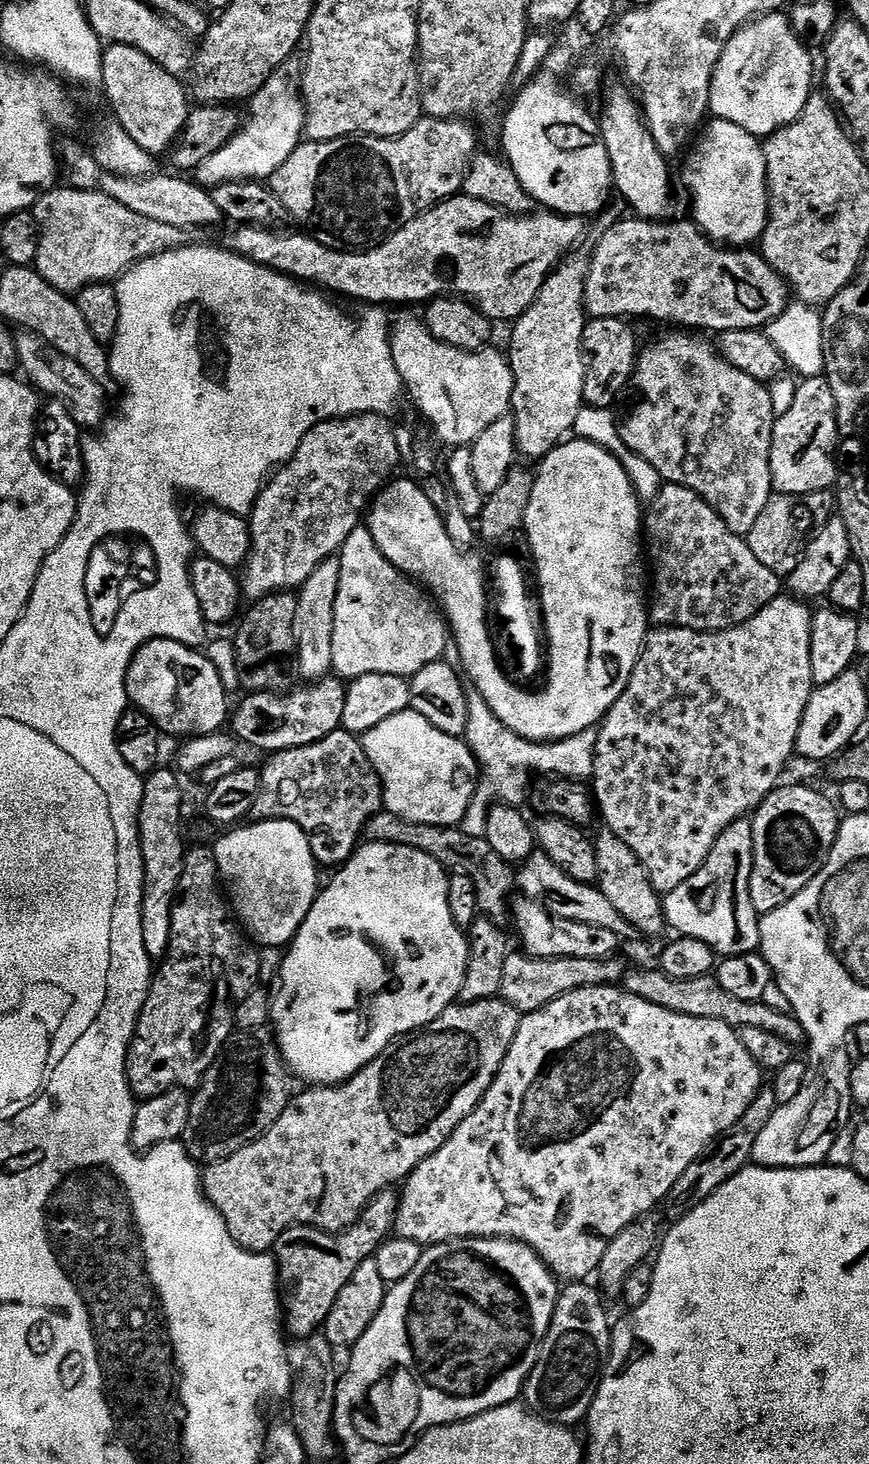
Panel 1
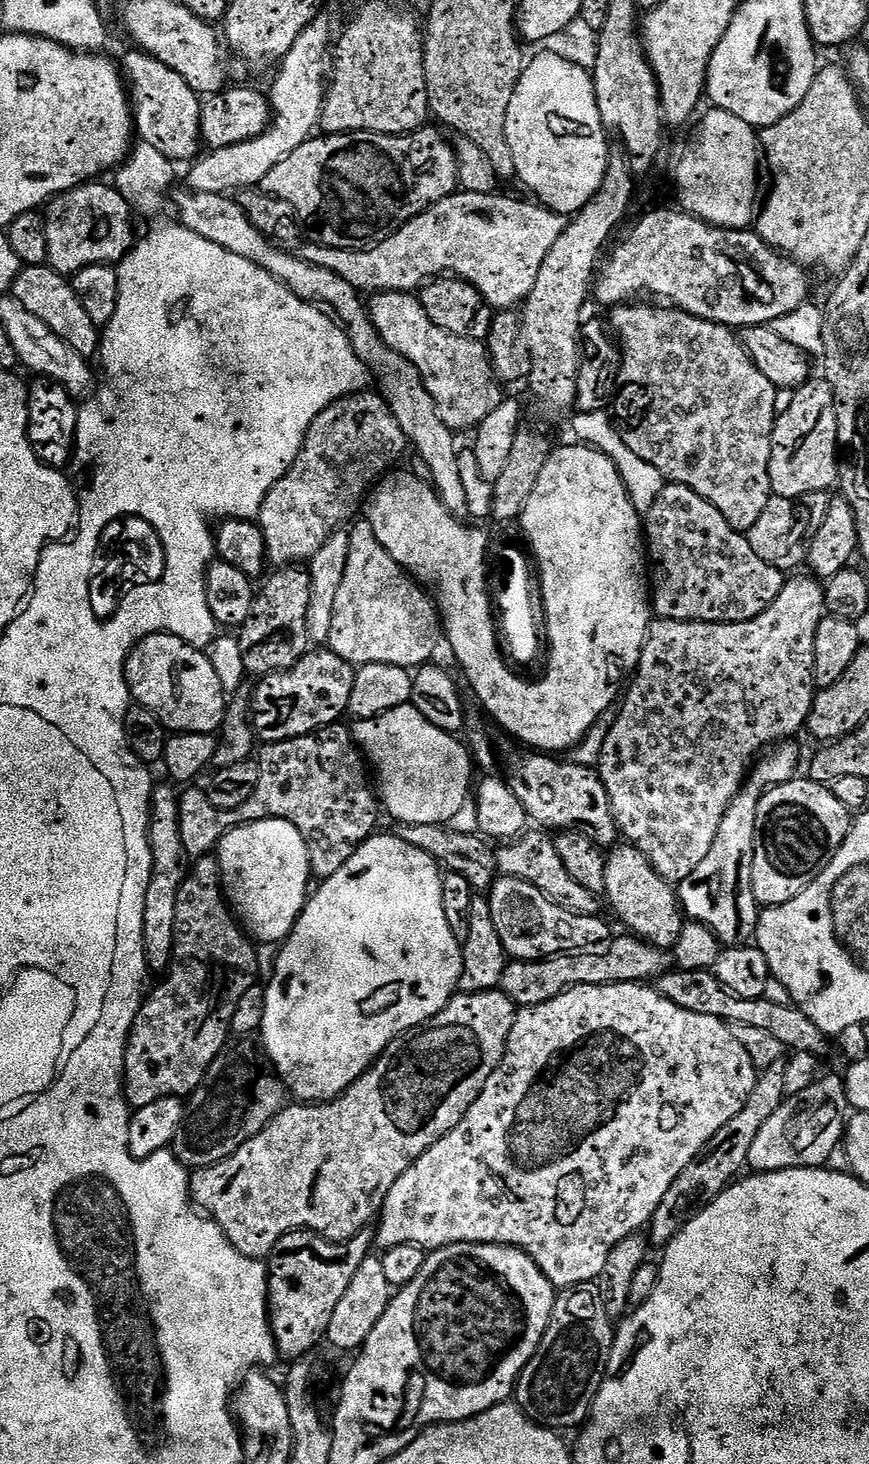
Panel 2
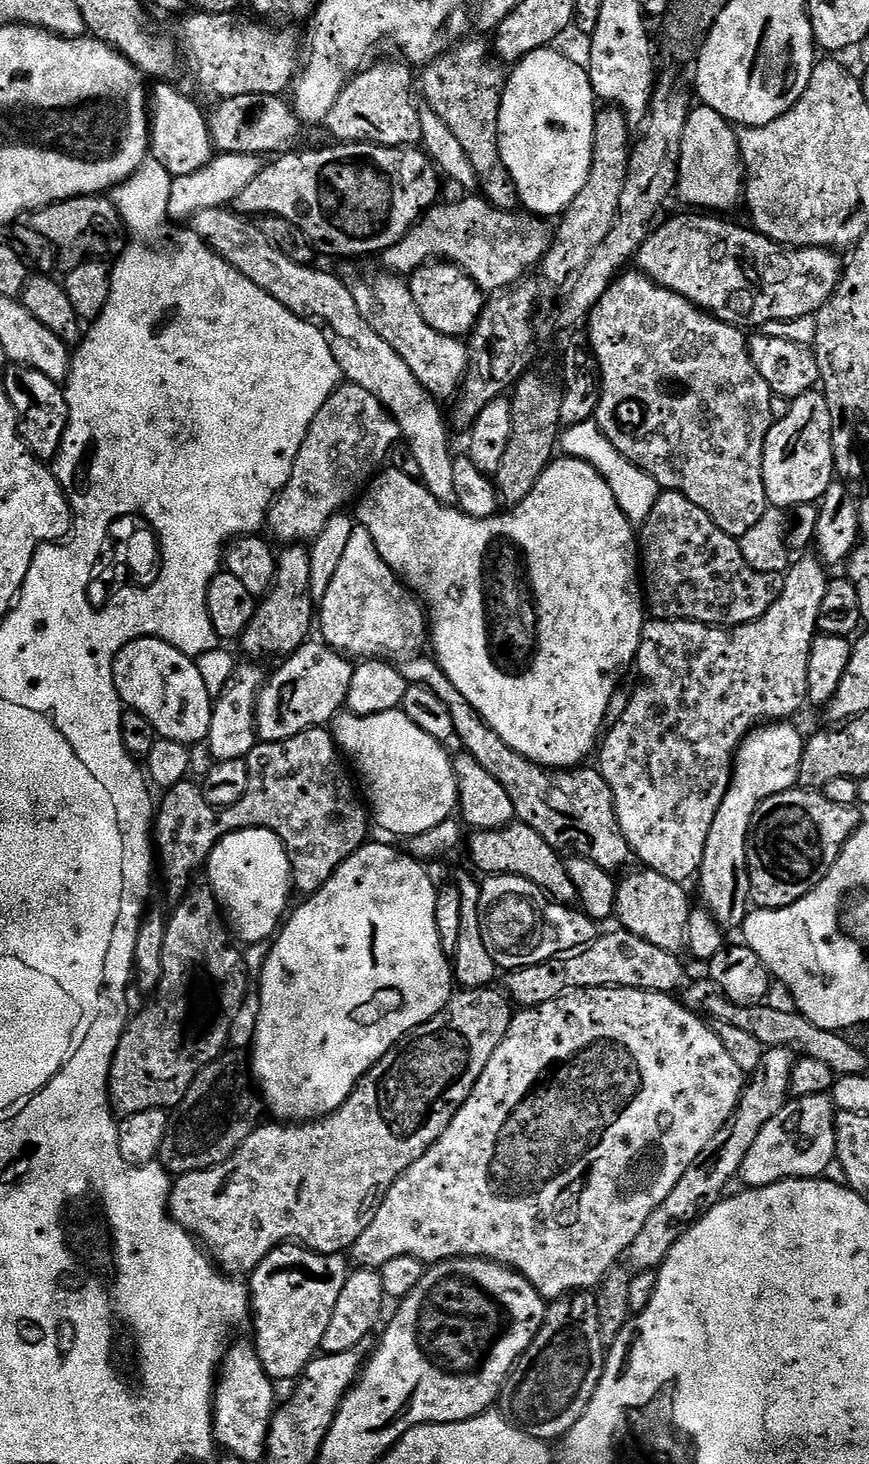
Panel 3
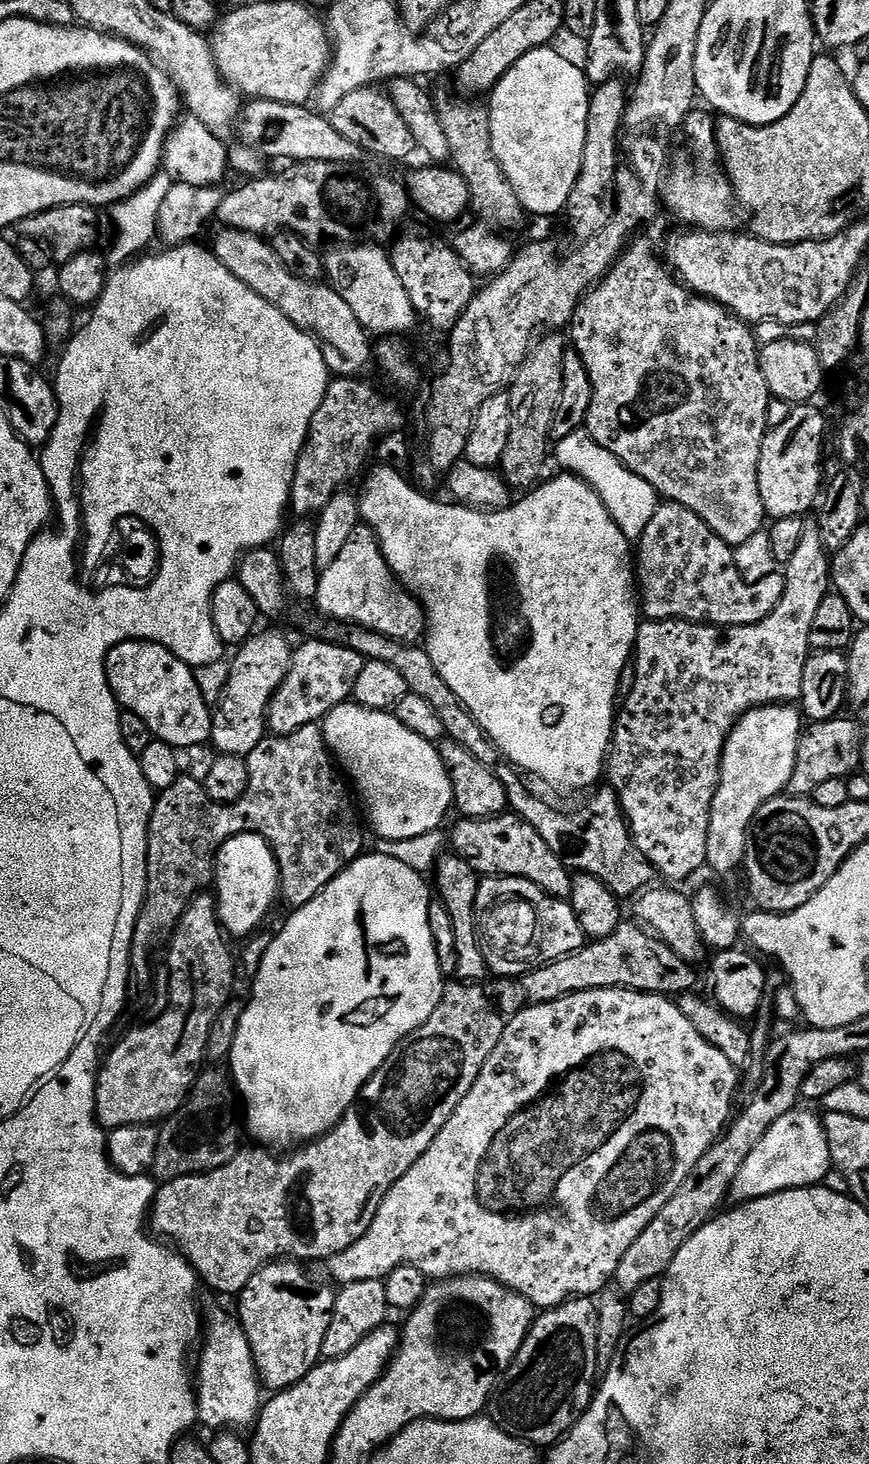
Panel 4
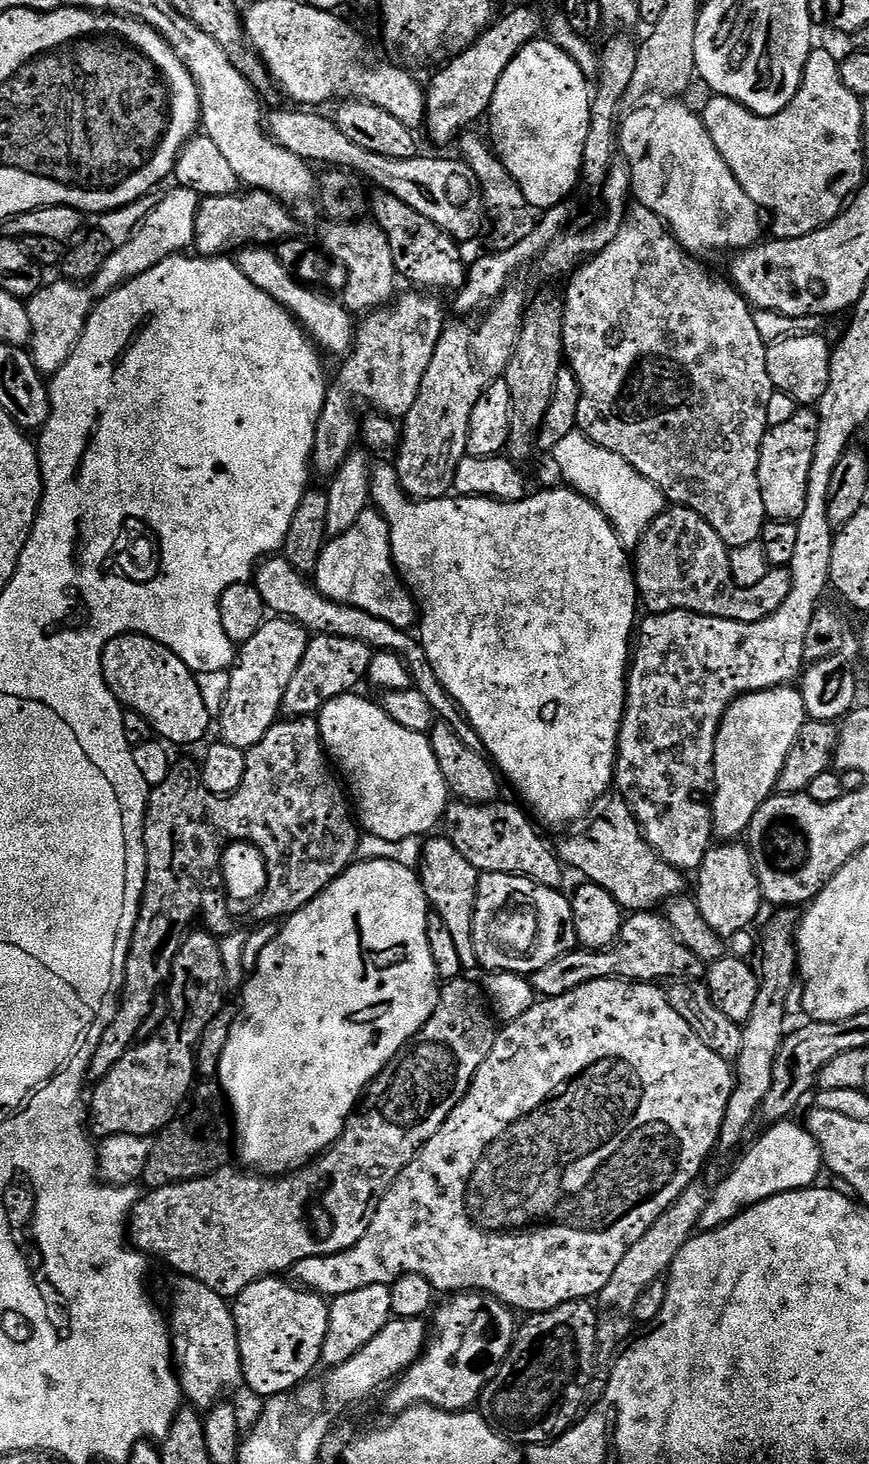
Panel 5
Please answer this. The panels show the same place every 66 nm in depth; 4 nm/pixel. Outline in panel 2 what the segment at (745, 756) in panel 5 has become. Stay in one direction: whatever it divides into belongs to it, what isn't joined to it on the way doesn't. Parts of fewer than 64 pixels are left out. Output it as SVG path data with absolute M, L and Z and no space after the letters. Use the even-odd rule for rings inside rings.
M786 753L767 756L751 769L744 787L725 812L706 858L698 862L698 870L678 886L678 903L683 915L709 928L724 946L736 946L753 939L758 919L758 905L752 893L752 831L756 829L756 807L769 788L786 784L794 776L792 760Z

